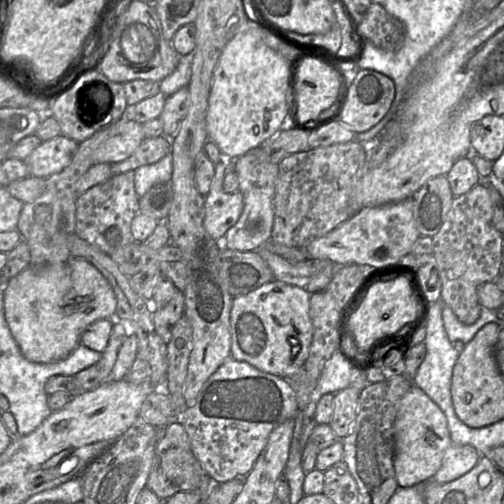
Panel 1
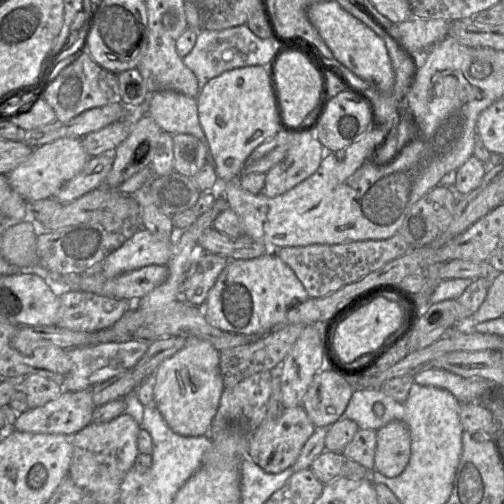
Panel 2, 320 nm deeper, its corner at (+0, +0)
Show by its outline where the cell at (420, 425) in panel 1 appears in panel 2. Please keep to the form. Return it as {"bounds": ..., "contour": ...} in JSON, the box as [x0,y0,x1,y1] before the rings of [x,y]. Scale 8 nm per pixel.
{"bounds":[374,421,411,478],"contour":[[[392,421],[376,431],[374,469],[388,478],[399,476],[411,454],[411,439],[407,425]]]}

